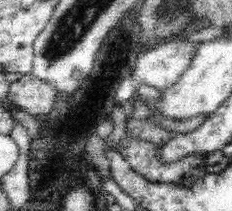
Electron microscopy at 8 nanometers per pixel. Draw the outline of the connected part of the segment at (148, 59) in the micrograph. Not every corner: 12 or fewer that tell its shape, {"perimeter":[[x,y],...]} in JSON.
{"perimeter":[[177,39],[139,54],[131,73],[169,89],[185,73],[201,42]]}

